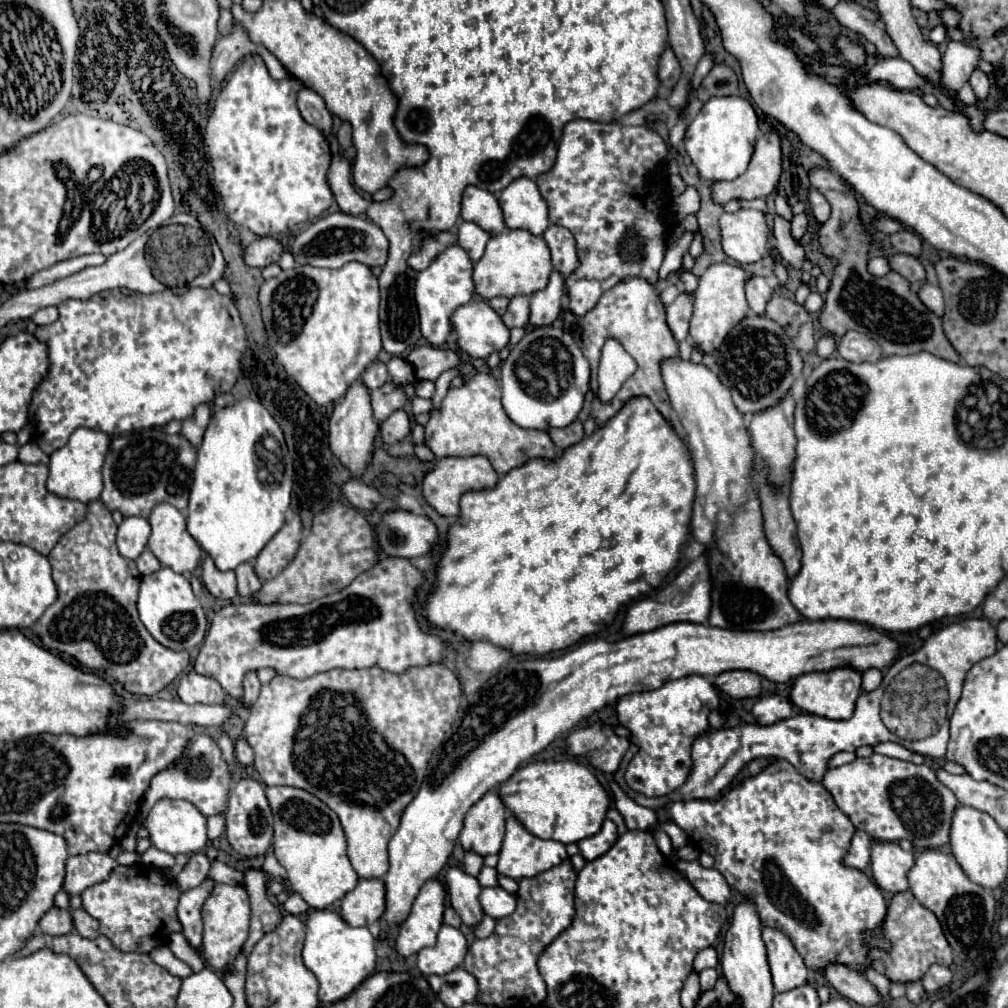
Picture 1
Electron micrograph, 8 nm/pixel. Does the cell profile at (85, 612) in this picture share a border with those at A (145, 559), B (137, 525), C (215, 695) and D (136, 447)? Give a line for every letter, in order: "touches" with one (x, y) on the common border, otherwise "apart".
A: touches (137, 568)
B: touches (118, 549)
C: touches (183, 672)
D: touches (105, 506)

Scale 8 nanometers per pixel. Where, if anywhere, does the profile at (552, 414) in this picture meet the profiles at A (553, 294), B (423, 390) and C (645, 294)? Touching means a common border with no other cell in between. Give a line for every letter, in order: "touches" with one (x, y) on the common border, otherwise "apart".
A: touches (544, 325)
B: apart
C: touches (586, 358)

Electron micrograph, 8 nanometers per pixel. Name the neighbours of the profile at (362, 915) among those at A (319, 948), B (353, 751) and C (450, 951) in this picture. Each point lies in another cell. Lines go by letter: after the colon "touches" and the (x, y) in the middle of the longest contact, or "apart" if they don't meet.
A: touches (350, 923)
B: touches (371, 877)
C: apart

